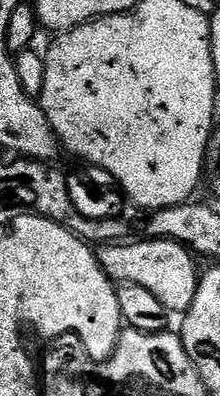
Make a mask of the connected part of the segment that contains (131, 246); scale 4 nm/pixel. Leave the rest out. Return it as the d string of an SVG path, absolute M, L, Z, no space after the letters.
M135 240L108 244L97 249L96 255L106 275L119 285L135 284L144 286L144 290L156 294L165 306L167 313L184 314L196 298L200 268L197 268L195 257L190 249L175 240Z

